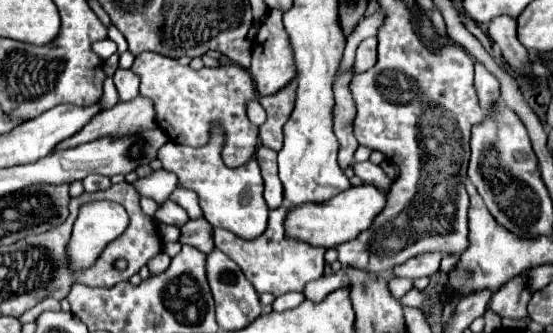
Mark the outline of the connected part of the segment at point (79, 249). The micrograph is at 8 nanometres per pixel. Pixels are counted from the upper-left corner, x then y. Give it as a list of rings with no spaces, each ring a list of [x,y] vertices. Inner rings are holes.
[[[90,201],[90,203],[82,205],[78,219],[74,223],[70,245],[68,245],[68,257],[72,257],[70,259],[72,267],[80,269],[80,267],[92,265],[98,259],[98,255],[102,253],[102,249],[106,247],[106,243],[116,239],[124,231],[124,227],[128,227],[128,215],[122,205],[118,205],[114,201]]]

